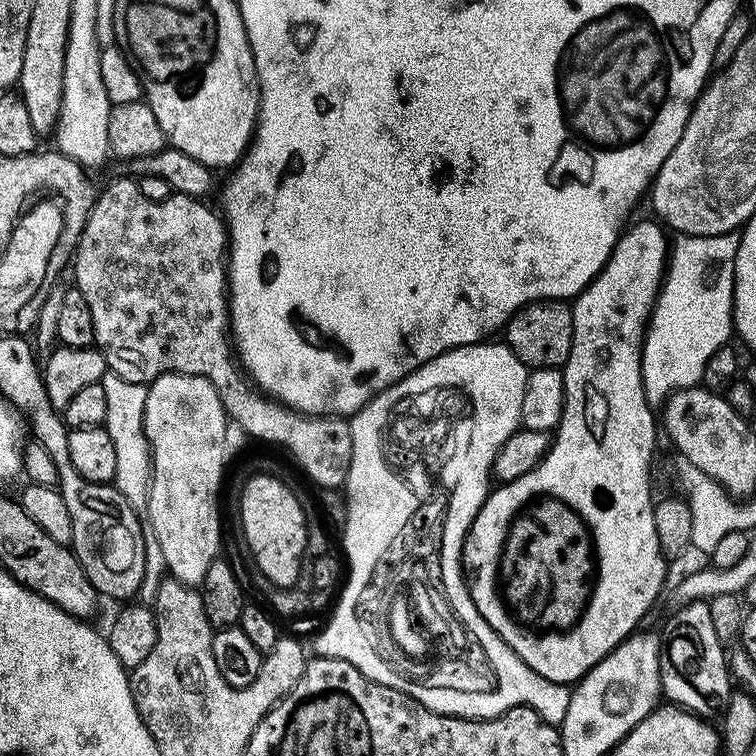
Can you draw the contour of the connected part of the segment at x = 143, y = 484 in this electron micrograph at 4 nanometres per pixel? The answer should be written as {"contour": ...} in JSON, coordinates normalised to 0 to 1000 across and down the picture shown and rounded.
{"contour":[[[139,492],[132,504],[135,516],[140,516],[140,553],[135,565],[151,583],[153,610],[153,646],[172,664],[175,673],[188,685],[196,681],[196,638],[201,632],[201,597],[196,594],[196,581],[190,567],[190,544],[196,509],[183,505],[167,505],[149,492]]]}

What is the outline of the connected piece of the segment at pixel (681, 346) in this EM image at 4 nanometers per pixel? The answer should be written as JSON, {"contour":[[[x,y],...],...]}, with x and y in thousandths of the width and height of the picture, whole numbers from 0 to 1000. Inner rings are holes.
{"contour":[[[978,311],[899,312],[896,319],[888,324],[878,374],[857,419],[852,462],[847,464],[852,519],[864,537],[877,536],[892,519],[922,512],[931,500],[934,474],[971,444],[968,396]]]}

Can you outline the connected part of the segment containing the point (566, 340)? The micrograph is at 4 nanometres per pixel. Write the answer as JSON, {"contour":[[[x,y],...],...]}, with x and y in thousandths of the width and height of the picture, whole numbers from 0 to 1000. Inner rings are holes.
{"contour":[[[704,397],[700,402],[692,402],[667,430],[664,450],[700,489],[705,487],[745,488],[746,481],[754,474],[754,458],[759,452],[759,421],[755,401],[745,397]]]}

